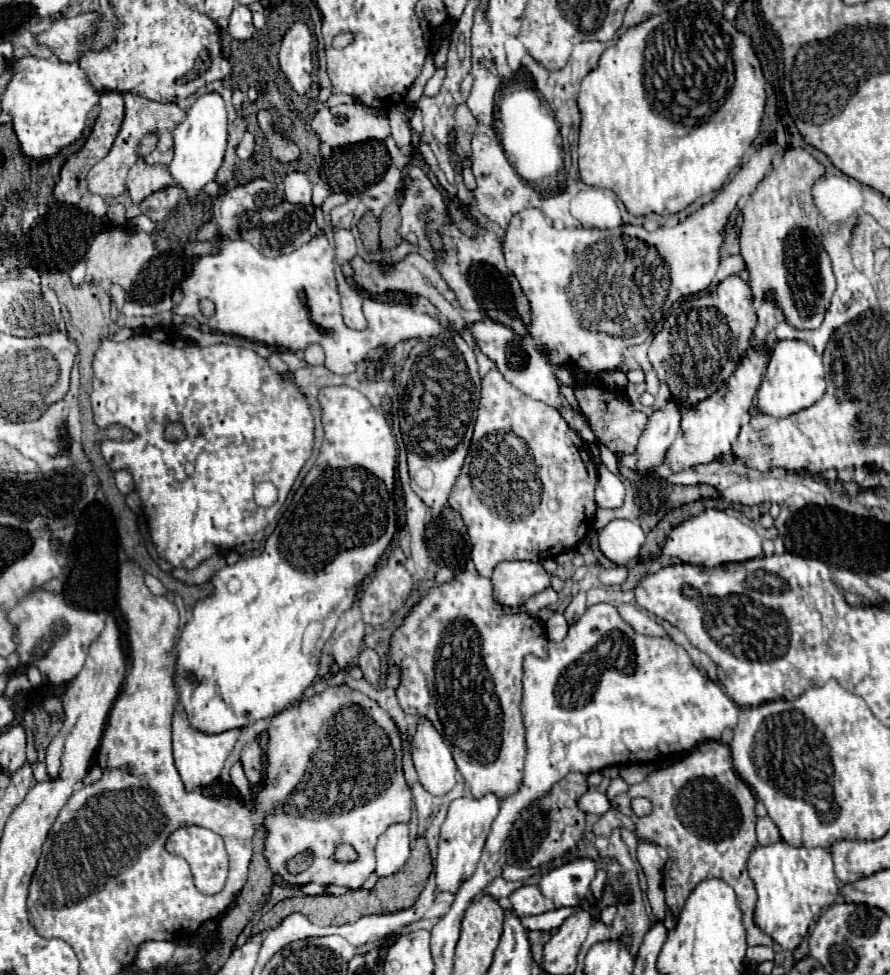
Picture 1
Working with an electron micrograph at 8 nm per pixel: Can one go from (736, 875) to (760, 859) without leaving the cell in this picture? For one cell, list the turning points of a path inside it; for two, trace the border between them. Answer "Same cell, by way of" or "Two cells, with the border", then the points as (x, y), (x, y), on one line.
Two cells, with the border (758, 845), (748, 858), (748, 874), (753, 880), (753, 885), (757, 892), (753, 919), (755, 925), (777, 944)

